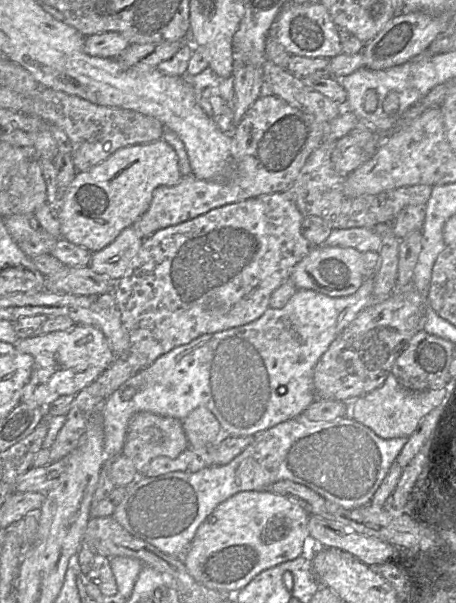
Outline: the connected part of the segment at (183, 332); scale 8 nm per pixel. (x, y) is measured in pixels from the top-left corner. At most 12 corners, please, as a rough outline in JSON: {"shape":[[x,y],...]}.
{"shape":[[288,191],[158,230],[112,292],[129,335],[73,396],[66,458],[127,379],[261,317],[313,247]]}

